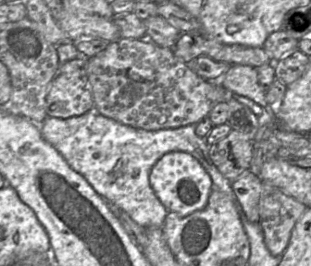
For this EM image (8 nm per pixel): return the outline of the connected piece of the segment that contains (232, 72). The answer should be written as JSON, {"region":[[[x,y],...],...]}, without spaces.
{"region":[[[231,64],[219,82],[228,93],[247,97],[265,108],[266,112],[272,111],[271,105],[266,102],[266,94],[258,82],[255,67]]]}

